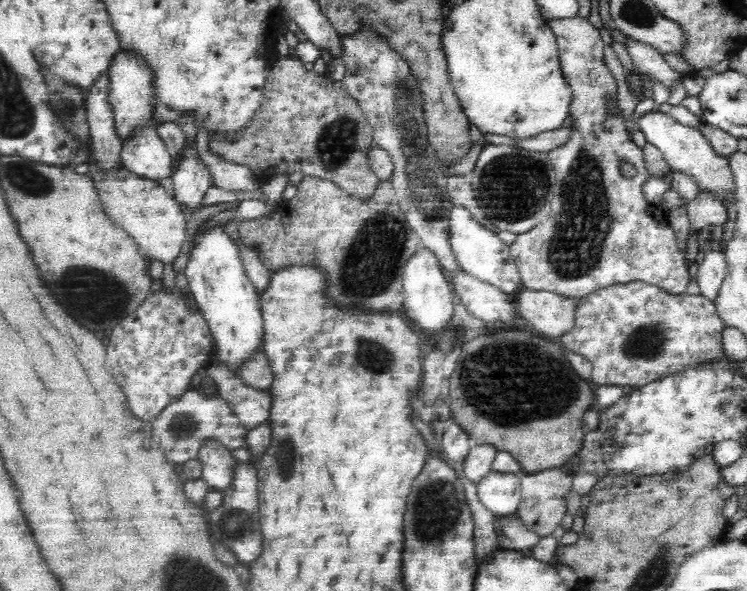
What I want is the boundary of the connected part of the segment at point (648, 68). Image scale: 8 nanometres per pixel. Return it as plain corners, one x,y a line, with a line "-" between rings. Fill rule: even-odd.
624,36
623,44
633,66
640,74
647,74
653,80
668,86
672,90
668,103
672,106
680,104
680,101
686,96
686,91
680,81
680,75
666,64
664,57
653,46
645,42
638,42
632,37

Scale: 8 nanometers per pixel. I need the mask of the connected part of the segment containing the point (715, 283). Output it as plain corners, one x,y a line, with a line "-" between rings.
712,237
709,238
706,248
708,250
704,253
704,260
698,264
697,282
700,294
715,304
726,275
725,252
721,252
719,242

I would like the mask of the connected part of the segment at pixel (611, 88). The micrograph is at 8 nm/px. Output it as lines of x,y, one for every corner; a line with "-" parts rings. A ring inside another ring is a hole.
580,16
574,21
548,19
547,25
555,34
563,75
573,92
566,124
569,140
547,153
557,180
552,186
550,215
530,231
518,235
509,247
520,273
521,289
548,291
580,299
606,286
641,281
658,286
669,294
685,293
692,274
689,274
685,258
676,243
675,231
668,226
662,228
646,214
648,202
644,200
642,185
649,174
642,149
628,138
622,115
610,116
606,109
606,94
616,94
616,81
610,69
604,66
604,41
600,31
-
626,163
634,167
634,176
630,178
621,171

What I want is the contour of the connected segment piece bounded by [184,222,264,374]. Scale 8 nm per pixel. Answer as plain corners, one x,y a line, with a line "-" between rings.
205,223
188,238
193,246
186,262
184,276
192,297
196,299
196,305
200,307
200,313
203,314
216,340
218,361
224,362
225,368
236,374
242,368
242,364
263,348
260,297
245,273
238,243
226,235
224,226
227,224
201,229

